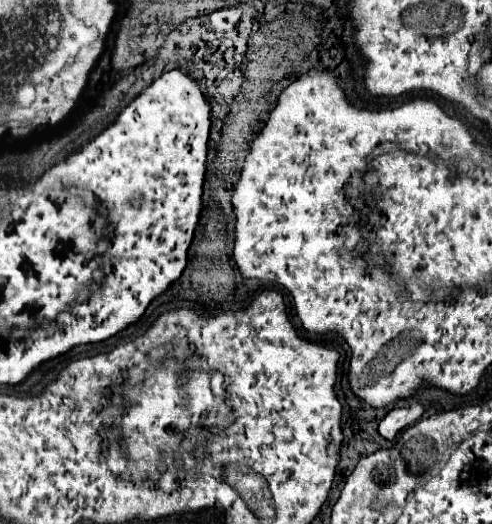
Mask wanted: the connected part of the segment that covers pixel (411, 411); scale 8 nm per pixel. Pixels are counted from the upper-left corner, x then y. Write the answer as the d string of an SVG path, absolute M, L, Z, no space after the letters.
M415 403L415 405L407 407L407 409L393 409L393 411L389 411L381 419L381 423L379 423L381 437L393 441L405 427L413 425L421 417L421 413L423 413L423 407L419 403Z

